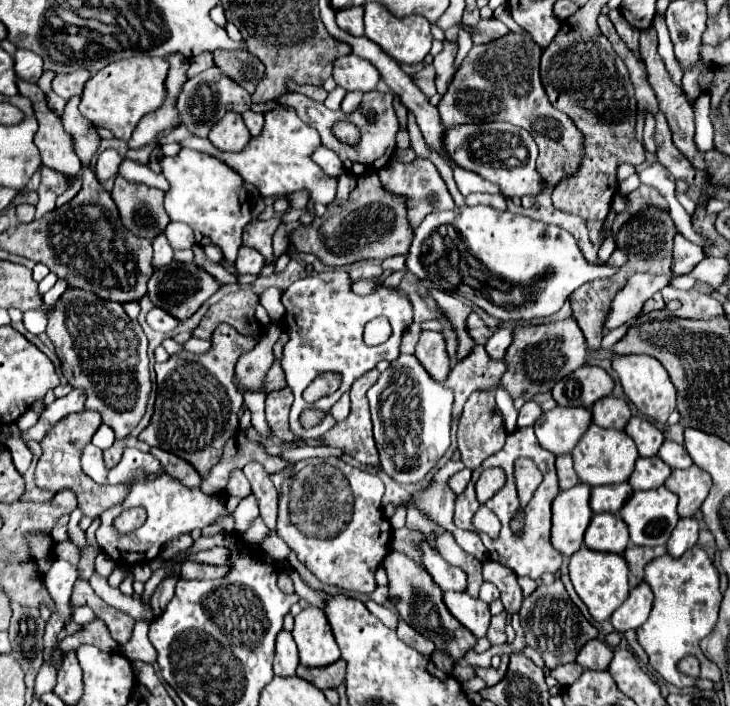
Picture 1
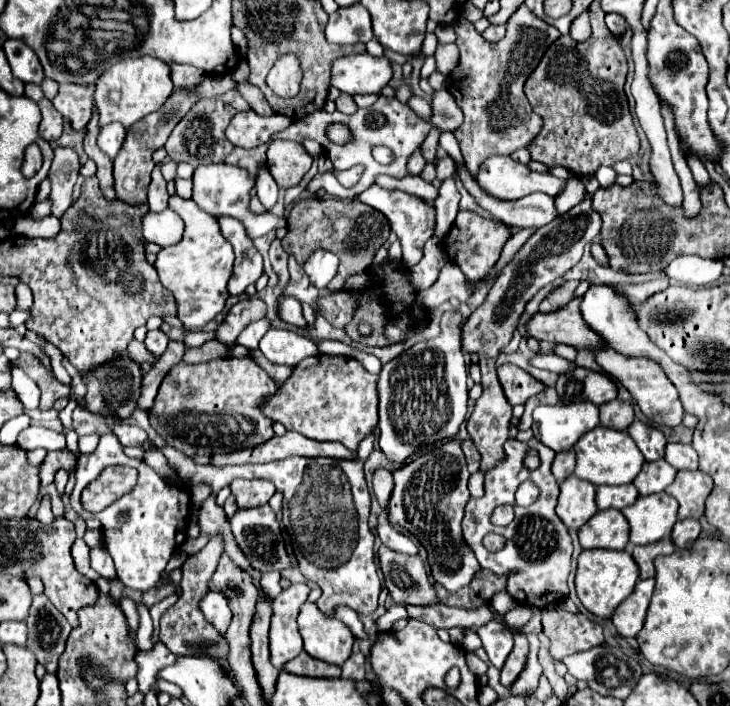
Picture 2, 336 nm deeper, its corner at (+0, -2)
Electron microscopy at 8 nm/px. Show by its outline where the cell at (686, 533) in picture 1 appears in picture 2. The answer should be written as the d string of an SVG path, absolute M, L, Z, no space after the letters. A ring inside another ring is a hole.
M687 518L687 520L679 520L679 522L673 526L671 538L673 538L673 544L675 544L677 548L687 548L687 546L691 546L691 544L697 540L700 532L701 526L699 521Z

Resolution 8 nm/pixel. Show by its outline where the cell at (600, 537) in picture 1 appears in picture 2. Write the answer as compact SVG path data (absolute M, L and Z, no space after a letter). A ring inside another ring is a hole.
M603 510L579 528L579 542L583 548L625 550L629 530L631 528L619 510Z

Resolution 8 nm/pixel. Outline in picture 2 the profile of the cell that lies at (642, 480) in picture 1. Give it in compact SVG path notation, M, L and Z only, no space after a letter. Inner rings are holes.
M657 460L657 462L645 462L641 472L637 474L637 478L633 480L633 484L637 486L641 496L647 494L655 494L655 492L663 492L675 478L675 468L669 466L665 460Z

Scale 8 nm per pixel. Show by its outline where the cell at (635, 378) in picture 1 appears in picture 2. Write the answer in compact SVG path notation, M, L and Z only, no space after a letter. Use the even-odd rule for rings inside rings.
M603 348L601 352L597 352L597 364L609 376L613 376L615 380L619 380L631 392L631 396L635 398L637 406L641 408L641 412L649 420L653 420L657 424L665 424L665 426L679 426L681 424L681 420L683 420L683 408L681 408L677 390L671 384L671 380L667 378L665 370L657 362L651 362L649 358L625 356L625 354L619 354L617 350Z

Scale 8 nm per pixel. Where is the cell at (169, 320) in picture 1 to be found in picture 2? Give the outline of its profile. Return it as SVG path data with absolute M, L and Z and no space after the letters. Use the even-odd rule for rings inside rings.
M151 330L151 332L147 332L145 346L147 346L149 352L153 352L155 356L161 356L161 354L165 352L167 342L169 342L169 336L167 336L163 330Z

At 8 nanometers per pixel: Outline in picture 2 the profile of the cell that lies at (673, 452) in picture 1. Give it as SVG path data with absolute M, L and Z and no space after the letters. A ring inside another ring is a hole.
M667 444L665 460L675 470L697 470L697 452L691 444Z

